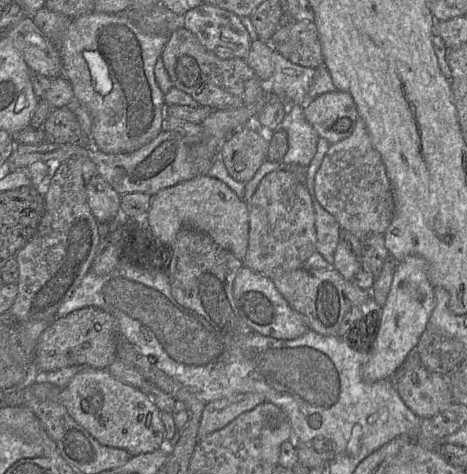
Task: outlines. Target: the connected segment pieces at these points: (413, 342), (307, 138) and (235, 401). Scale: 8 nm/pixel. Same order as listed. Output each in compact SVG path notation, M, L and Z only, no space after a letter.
M408 256L397 263L390 292L385 305L382 307L382 316L376 339L372 347L365 353L369 354L369 360L362 369L363 378L369 382L376 382L390 378L404 363L407 355L413 350L426 330L431 314L436 306L434 287L427 275L426 261L420 256Z
M303 105L285 107L280 129L284 130L288 137L288 151L282 159L282 164L307 168L316 154L319 135L307 122Z
M242 393L207 402L198 428L198 440L229 424L240 414L252 410L265 398L260 393Z

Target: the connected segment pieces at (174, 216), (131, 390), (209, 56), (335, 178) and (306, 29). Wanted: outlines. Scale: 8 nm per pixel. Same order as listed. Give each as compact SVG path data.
M201 175L178 183L151 196L150 208L142 221L148 227L146 238L156 247L161 247L164 243L171 244L181 229L196 229L208 234L215 243L230 251L241 261L244 260L247 253L249 215L246 202L238 198L225 183L207 175Z
M85 367L61 388L59 402L103 446L124 449L135 456L155 451L163 445L160 410L138 388L116 380L107 369Z
M183 27L170 34L160 58L173 87L190 95L199 106L208 106L216 110L236 109L254 104L267 93L267 86L245 59L219 58L203 46L192 32Z
M359 117L353 133L346 139L330 145L315 175L314 191L319 204L339 223L342 231L348 231L361 241L375 234L384 234L394 214L394 199L390 181L379 153L373 147L366 124Z
M289 22L278 28L270 44L274 51L294 64L313 69L324 64L314 22Z

